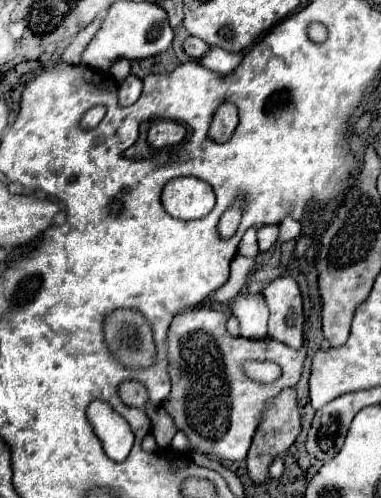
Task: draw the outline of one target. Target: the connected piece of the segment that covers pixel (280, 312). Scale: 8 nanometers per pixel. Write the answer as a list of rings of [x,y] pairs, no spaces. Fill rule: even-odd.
[[[280,276],[263,291],[267,307],[270,308],[268,336],[288,344],[292,348],[302,348],[304,344],[304,312],[302,312],[302,294],[292,276]],[[288,310],[296,312],[296,326],[286,326]]]

